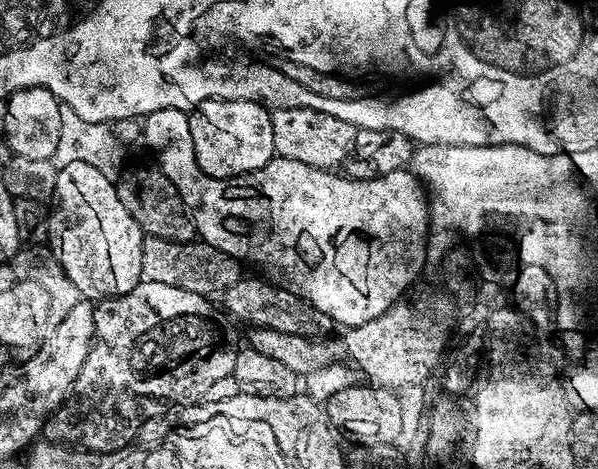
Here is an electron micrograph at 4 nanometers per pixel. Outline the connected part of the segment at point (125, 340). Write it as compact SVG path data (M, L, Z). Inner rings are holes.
M143 279L139 280L135 288L128 290L128 294L112 296L101 301L94 310L94 341L90 344L88 358L84 358L84 366L80 366L80 374L76 374L76 382L72 386L66 401L46 419L45 439L88 452L121 453L122 448L128 447L130 443L132 445L135 443L138 428L143 422L161 417L171 406L199 403L207 389L211 388L211 385L215 385L220 378L233 376L236 354L240 350L238 336L234 333L233 326L235 327L235 325L232 323L231 317L219 305L218 309L216 305L210 303L214 302L200 294L192 294L192 290L180 290L180 286L167 286L165 282L148 282Z

